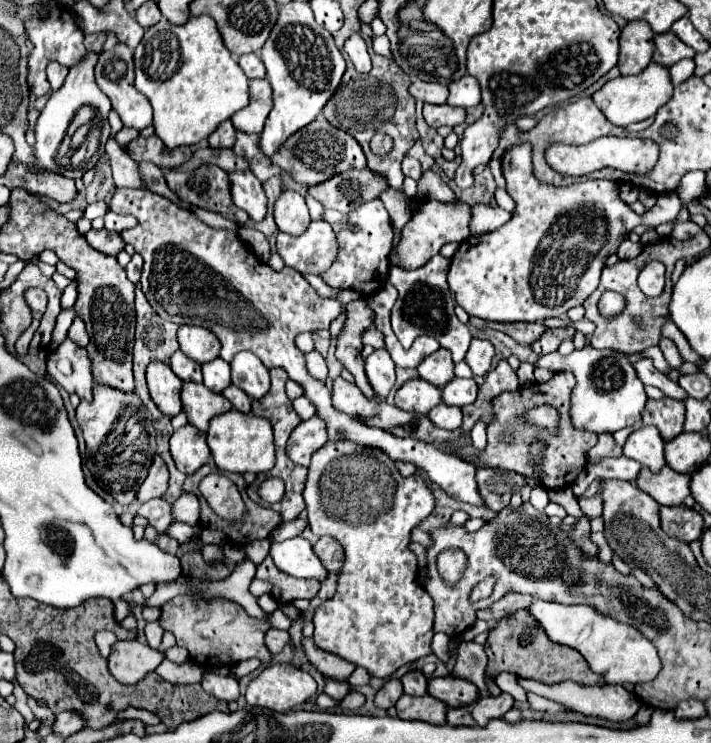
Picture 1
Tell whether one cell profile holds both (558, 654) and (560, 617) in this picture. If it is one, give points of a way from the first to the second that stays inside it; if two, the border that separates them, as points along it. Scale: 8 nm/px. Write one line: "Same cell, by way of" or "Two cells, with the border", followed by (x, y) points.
Two cells, with the border (528, 610), (545, 631), (548, 639), (551, 639), (554, 643), (561, 643), (579, 651), (588, 662), (590, 669), (604, 678), (605, 684)

